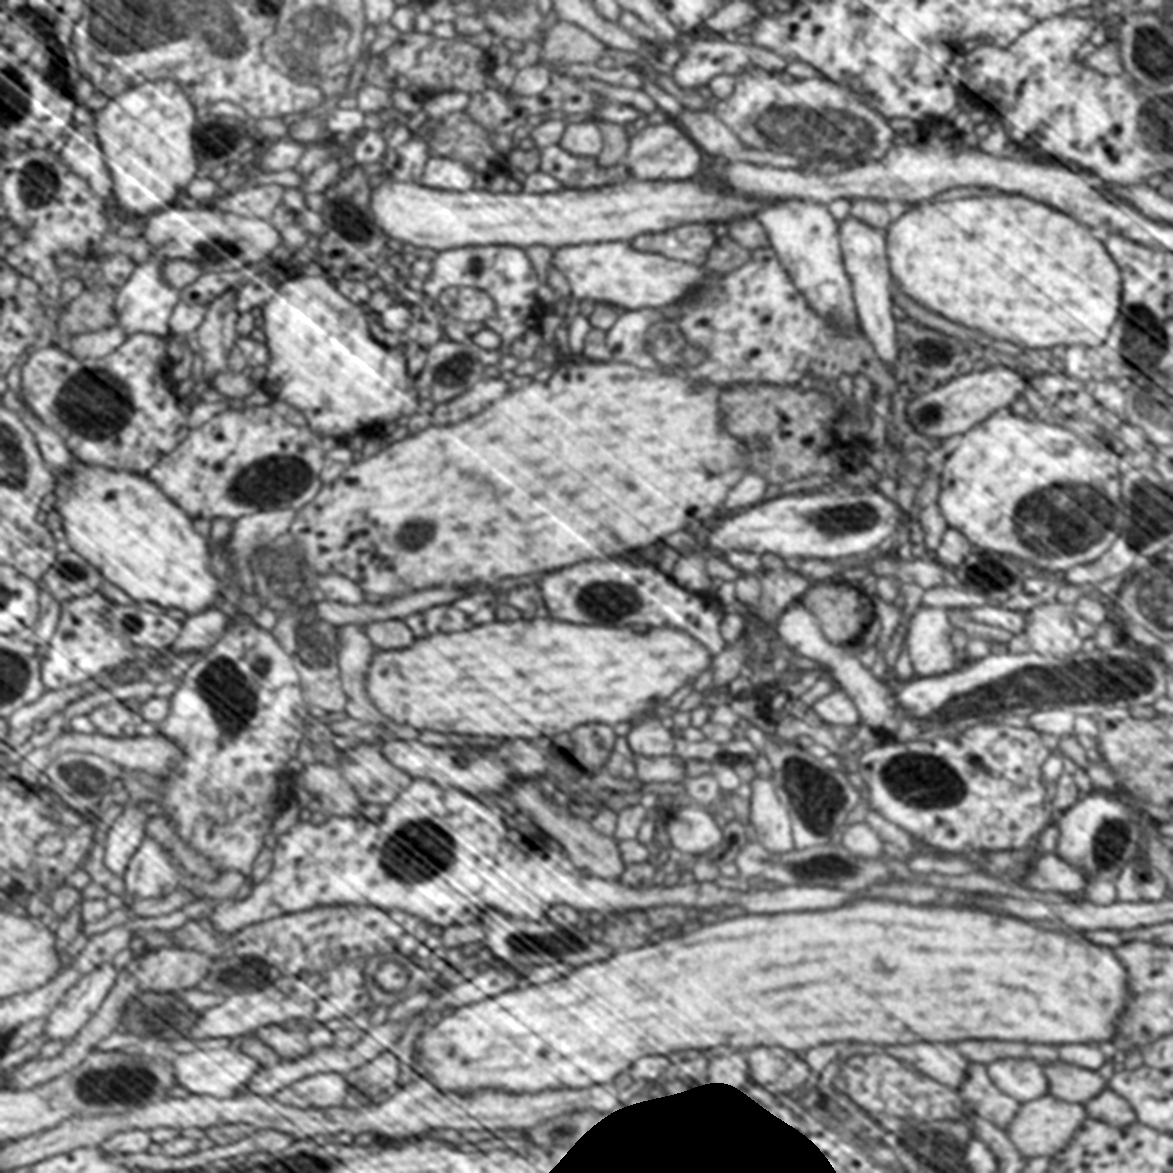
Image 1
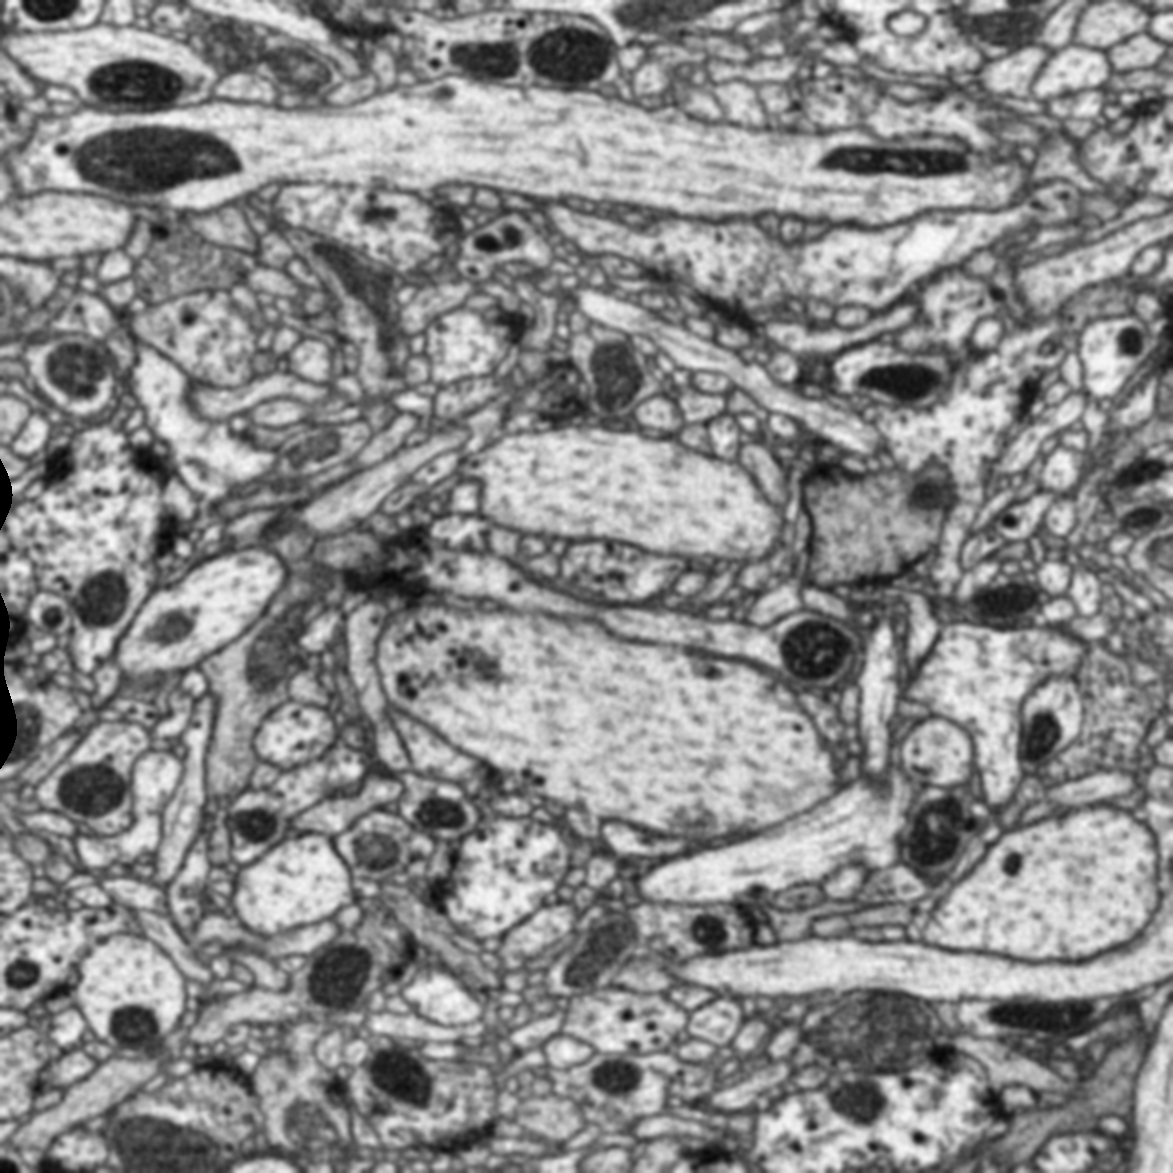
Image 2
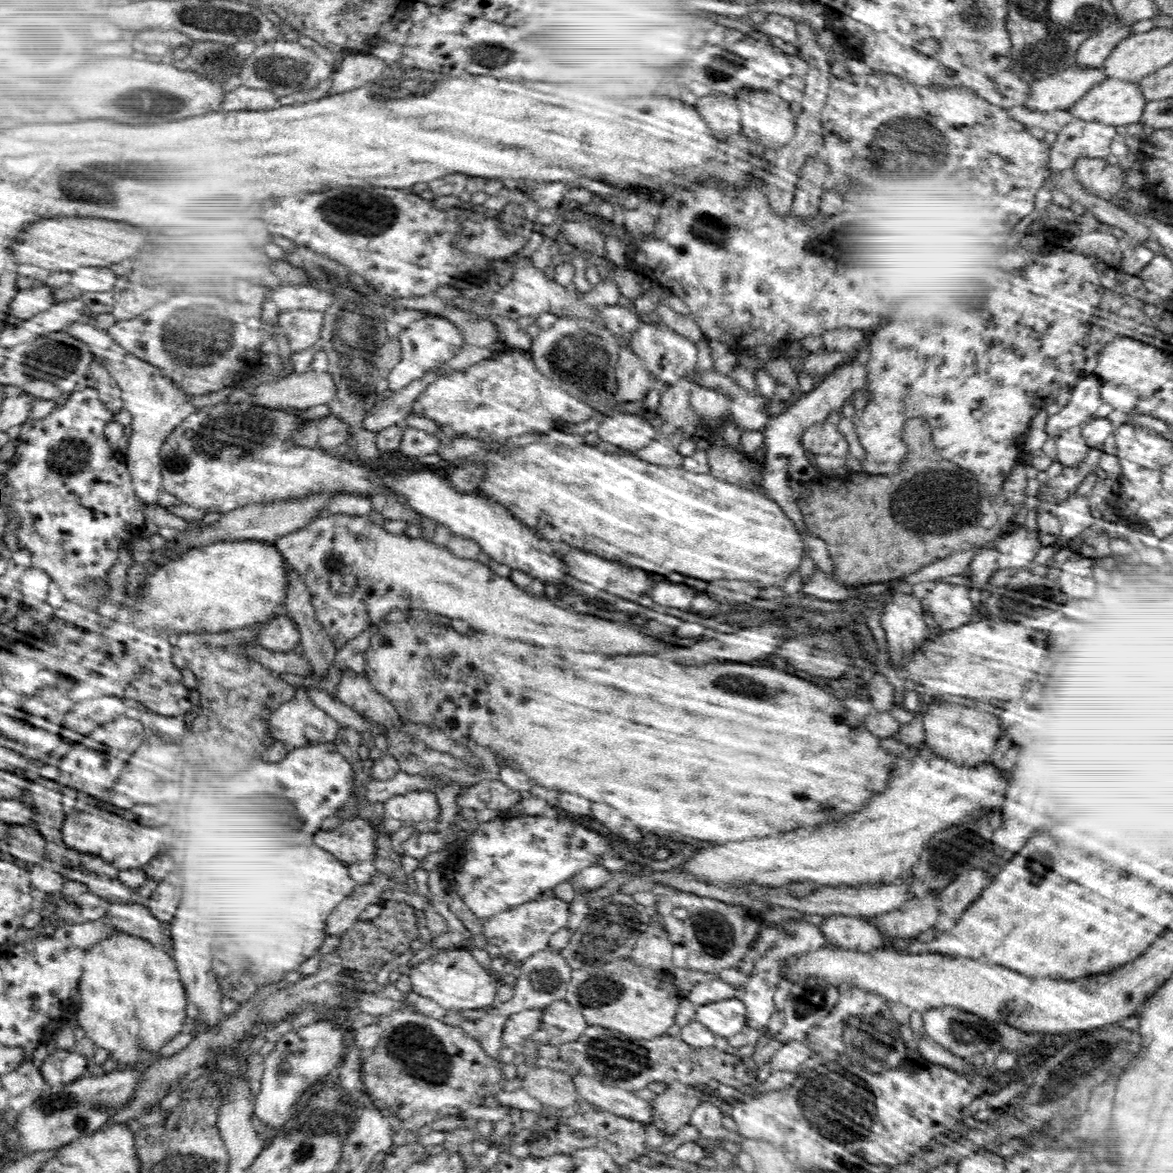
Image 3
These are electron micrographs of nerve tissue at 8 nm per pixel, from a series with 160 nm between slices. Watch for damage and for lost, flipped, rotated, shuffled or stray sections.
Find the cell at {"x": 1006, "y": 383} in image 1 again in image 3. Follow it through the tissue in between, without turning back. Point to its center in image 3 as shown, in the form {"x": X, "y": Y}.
{"x": 959, "y": 732}

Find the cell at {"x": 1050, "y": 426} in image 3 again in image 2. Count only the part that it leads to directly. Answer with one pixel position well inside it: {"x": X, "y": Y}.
{"x": 1017, "y": 456}

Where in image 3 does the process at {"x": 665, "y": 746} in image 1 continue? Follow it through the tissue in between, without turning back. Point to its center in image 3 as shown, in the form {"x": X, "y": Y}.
{"x": 623, "y": 430}

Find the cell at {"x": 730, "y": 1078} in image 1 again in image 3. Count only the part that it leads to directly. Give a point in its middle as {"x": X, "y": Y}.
{"x": 768, "y": 121}

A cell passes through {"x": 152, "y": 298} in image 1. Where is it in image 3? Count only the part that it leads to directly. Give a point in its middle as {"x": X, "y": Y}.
{"x": 153, "y": 776}

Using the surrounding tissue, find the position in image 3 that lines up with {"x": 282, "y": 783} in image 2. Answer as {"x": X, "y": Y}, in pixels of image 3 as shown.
{"x": 281, "y": 779}

